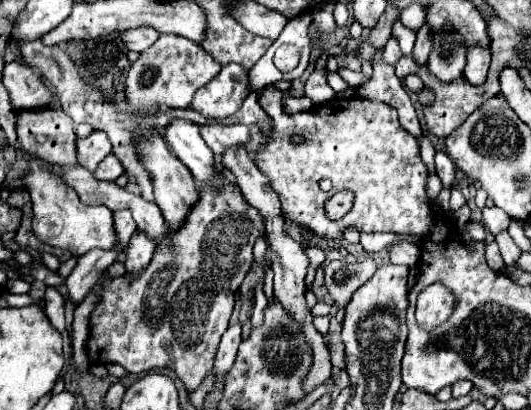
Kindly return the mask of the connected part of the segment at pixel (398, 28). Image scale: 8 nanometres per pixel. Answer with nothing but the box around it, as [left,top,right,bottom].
[392,22,416,54]

